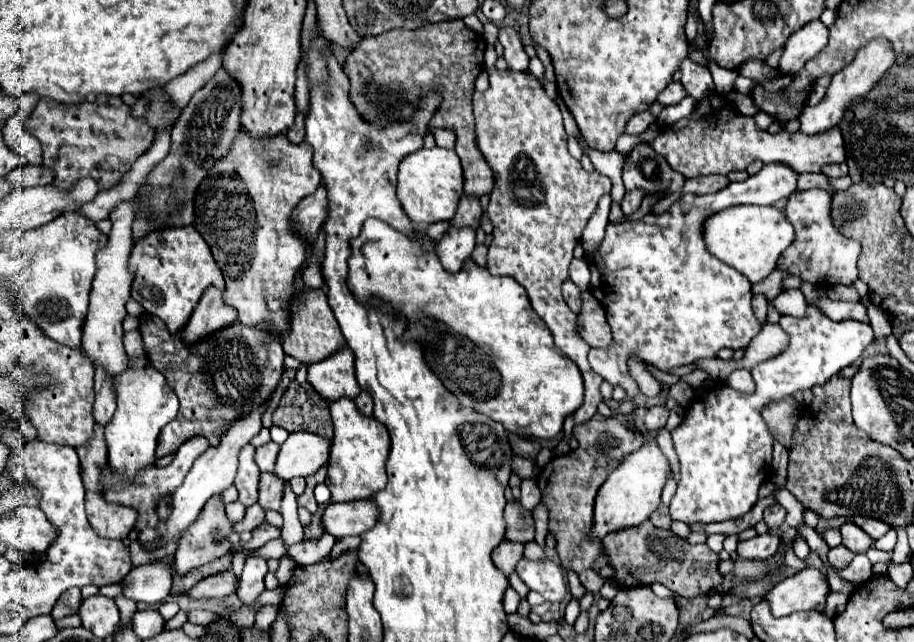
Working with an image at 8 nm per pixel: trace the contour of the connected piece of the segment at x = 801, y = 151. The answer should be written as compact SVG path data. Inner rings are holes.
M707 96L699 100L691 118L679 120L677 124L661 130L661 134L651 142L661 156L667 158L671 168L675 168L685 178L697 178L703 174L727 174L733 170L745 170L753 160L781 162L789 164L795 172L819 172L823 164L845 162L845 144L839 128L829 128L829 132L819 132L813 136L797 132L787 132L785 128L777 134L761 130L751 116L739 114L725 98Z

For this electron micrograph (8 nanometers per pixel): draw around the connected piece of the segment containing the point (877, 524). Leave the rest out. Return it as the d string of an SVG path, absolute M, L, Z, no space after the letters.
M855 516L855 518L851 518L851 522L855 522L859 528L863 528L873 540L881 538L891 528L891 526L883 524L883 520L871 520L871 518L865 518L865 516Z

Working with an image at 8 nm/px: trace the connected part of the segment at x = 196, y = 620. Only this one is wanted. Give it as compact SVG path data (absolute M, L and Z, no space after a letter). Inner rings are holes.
M195 610L195 612L189 612L189 622L193 622L193 624L203 624L203 626L207 626L207 624L215 622L217 618L219 618L219 614L207 612L207 610Z

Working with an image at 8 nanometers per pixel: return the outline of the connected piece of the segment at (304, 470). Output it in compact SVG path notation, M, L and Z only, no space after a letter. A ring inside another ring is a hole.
M293 432L281 444L275 474L281 480L295 476L311 476L329 460L329 440L317 438L313 432Z

